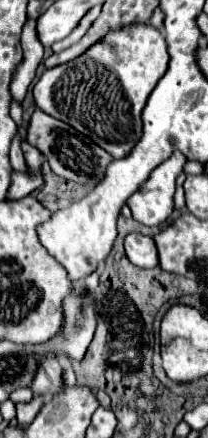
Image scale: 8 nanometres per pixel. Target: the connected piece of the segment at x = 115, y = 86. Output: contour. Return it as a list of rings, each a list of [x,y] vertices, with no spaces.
[[[151,25],[125,27],[109,33],[105,41],[87,49],[81,57],[47,69],[33,87],[33,95],[39,109],[73,125],[115,159],[123,159],[143,135],[141,111],[157,81],[165,75],[167,61],[167,43],[161,31]]]

